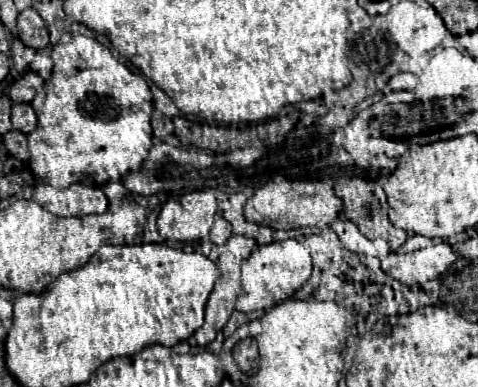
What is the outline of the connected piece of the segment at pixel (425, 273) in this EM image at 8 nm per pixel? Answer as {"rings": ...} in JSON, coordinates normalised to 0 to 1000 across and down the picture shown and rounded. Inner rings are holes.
{"rings":[[[908,623],[866,654],[816,649],[795,664],[799,700],[841,736],[874,736],[912,721],[937,685],[954,674],[954,654],[933,623]]]}

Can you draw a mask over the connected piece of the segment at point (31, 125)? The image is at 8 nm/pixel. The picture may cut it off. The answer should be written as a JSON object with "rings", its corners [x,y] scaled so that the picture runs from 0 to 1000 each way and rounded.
{"rings":[[[29,266],[21,287],[21,307],[25,307],[25,333],[50,349],[75,333],[75,297],[59,266]]]}

